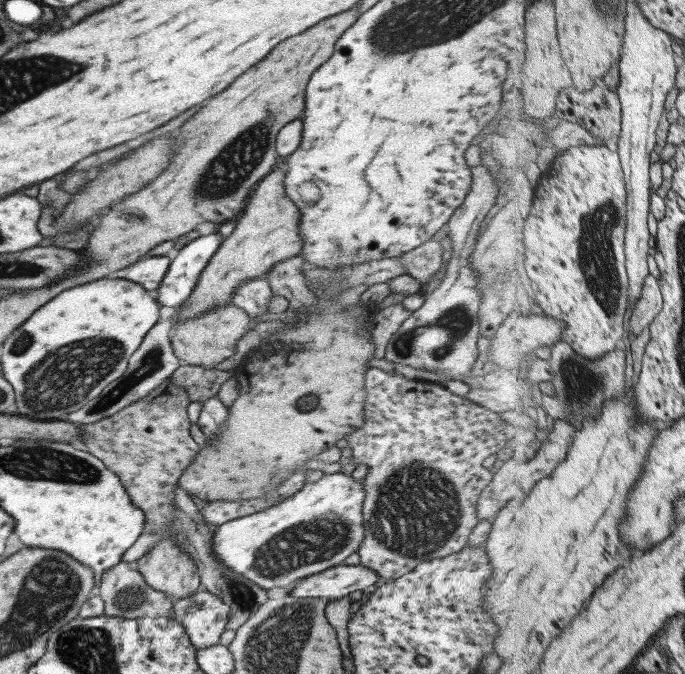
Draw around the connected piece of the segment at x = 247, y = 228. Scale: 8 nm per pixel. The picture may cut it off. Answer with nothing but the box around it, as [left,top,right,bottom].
[178,168,304,323]

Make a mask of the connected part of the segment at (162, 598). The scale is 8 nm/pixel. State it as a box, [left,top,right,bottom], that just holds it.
[95,561,175,619]

